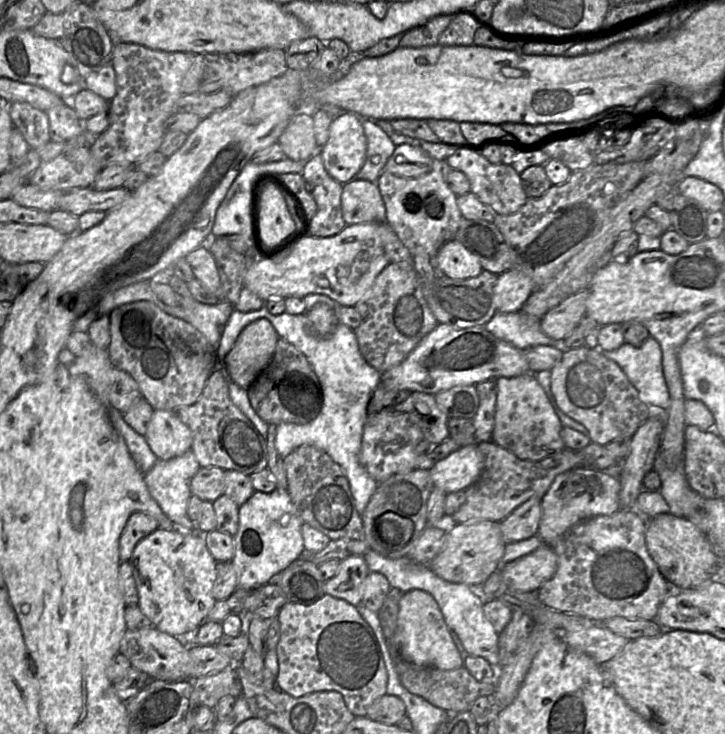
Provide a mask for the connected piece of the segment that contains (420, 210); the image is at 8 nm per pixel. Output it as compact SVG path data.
M434 159L432 169L419 178L404 178L383 171L377 186L386 206L386 222L395 231L402 243L413 252L437 255L439 249L453 239L462 219L457 204L457 195L447 183L451 168L446 160Z

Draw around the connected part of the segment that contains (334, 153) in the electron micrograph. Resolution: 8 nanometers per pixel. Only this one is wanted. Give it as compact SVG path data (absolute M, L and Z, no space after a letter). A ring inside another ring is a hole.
M347 112L334 118L329 138L321 148L328 174L342 184L352 181L366 160L367 139L356 112Z

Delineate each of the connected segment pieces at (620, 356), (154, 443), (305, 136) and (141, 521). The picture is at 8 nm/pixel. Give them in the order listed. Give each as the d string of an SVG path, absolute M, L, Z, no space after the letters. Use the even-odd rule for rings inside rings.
M649 336L641 345L633 346L628 343L622 344L619 348L615 350L601 350L599 347L594 349L599 349L603 355L614 362L616 362L624 371L630 382L637 389L640 399L654 408L655 412L666 412L666 409L670 404L670 394L667 386L667 382L663 371L663 353L659 342L652 336Z
M154 410L144 437L159 460L183 455L193 442L190 429L172 410Z
M294 116L278 139L287 158L294 161L308 161L318 153L314 132L313 116Z
M142 511L133 512L120 536L120 564L128 561L140 540L157 528L159 528L159 523L154 517Z

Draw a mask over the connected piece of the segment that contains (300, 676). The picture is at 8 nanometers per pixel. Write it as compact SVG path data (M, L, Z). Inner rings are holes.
M324 594L310 605L287 602L280 609L277 619L280 623L280 639L276 647L279 671L275 684L281 691L296 698L318 691L339 692L355 717L366 716L372 703L386 694L388 675L380 644L356 606Z

